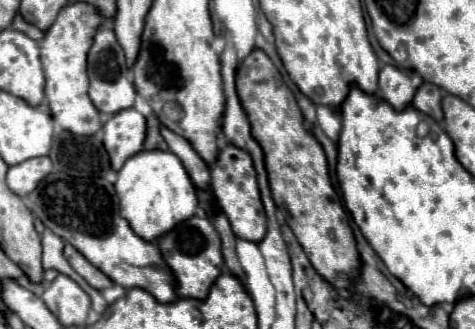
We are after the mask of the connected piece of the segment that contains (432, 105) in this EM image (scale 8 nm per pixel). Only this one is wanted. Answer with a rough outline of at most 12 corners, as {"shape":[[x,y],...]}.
{"shape":[[434,83],[416,89],[412,105],[442,121],[442,91]]}

